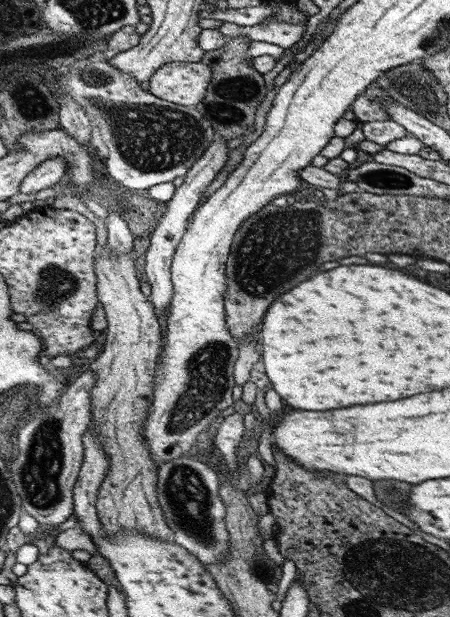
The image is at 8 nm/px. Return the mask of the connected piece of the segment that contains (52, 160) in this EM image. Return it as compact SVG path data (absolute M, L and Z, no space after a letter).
M51 156L43 160L21 180L18 191L29 194L45 187L53 187L63 177L65 167L65 158L61 156Z

